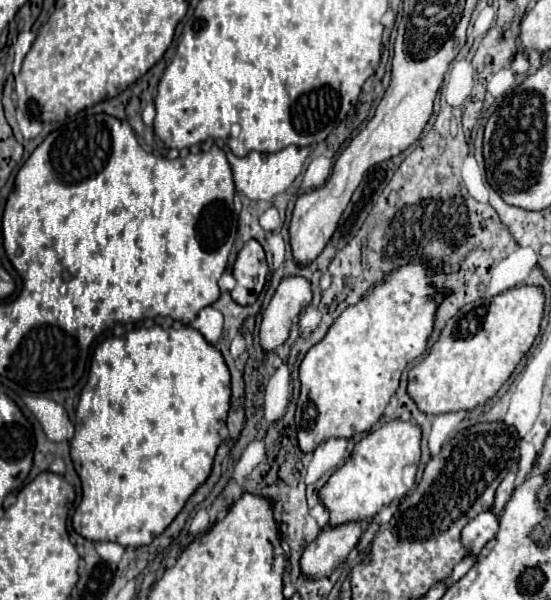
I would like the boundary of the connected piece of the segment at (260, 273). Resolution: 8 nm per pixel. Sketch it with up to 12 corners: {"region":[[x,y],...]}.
{"region":[[245,242],[233,266],[231,298],[255,304],[269,268],[263,246]]}

